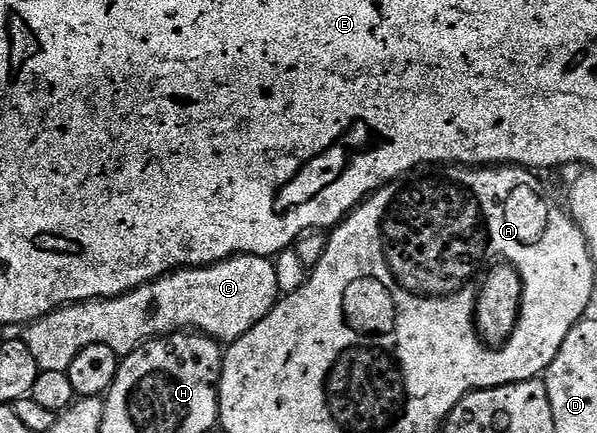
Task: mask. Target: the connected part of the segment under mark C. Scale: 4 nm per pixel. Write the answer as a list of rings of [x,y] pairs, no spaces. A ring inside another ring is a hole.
[[[294,248],[282,251],[273,261],[251,254],[235,254],[211,266],[175,270],[130,290],[121,298],[100,298],[64,306],[29,323],[20,337],[28,344],[39,371],[62,373],[76,360],[76,352],[88,348],[88,344],[108,344],[112,352],[125,356],[152,338],[189,330],[229,344],[268,316],[280,297],[278,286],[283,295],[288,295],[304,285],[307,277],[308,268]]]

